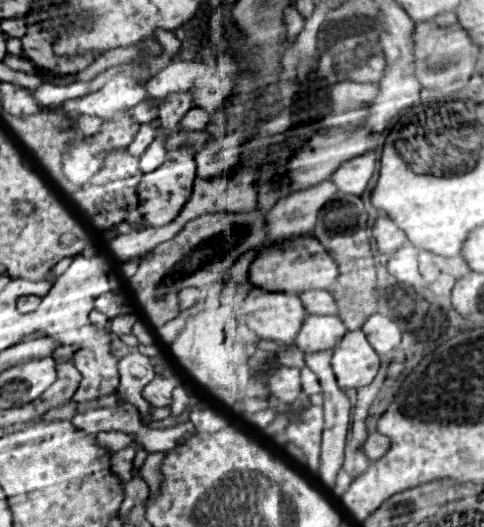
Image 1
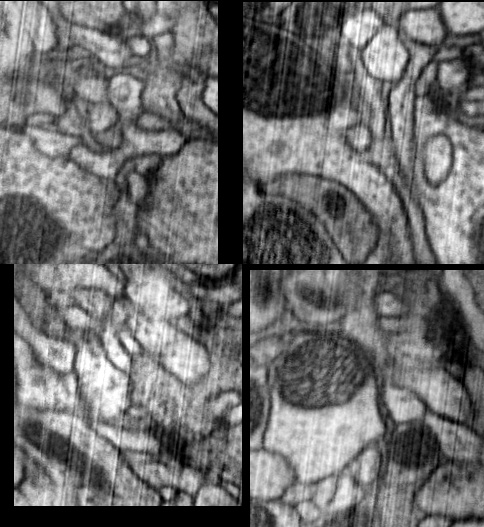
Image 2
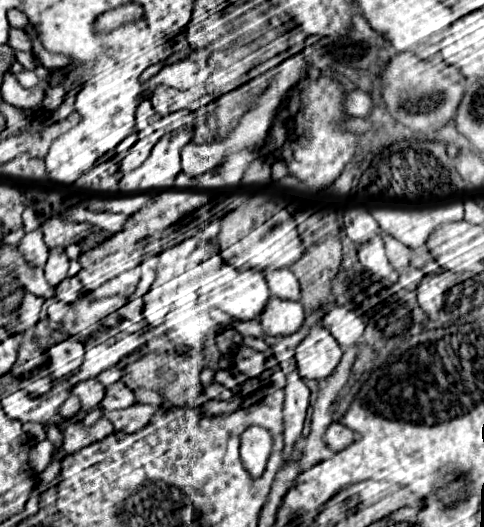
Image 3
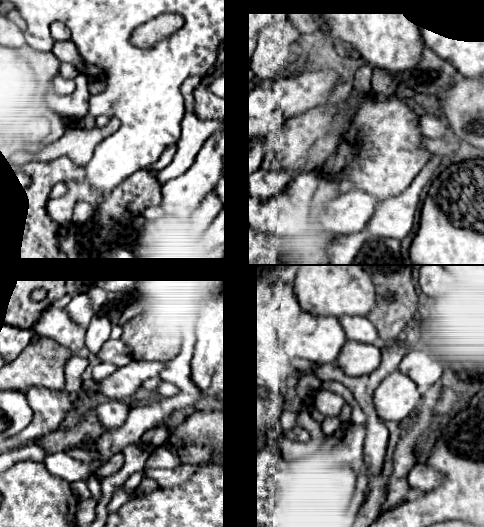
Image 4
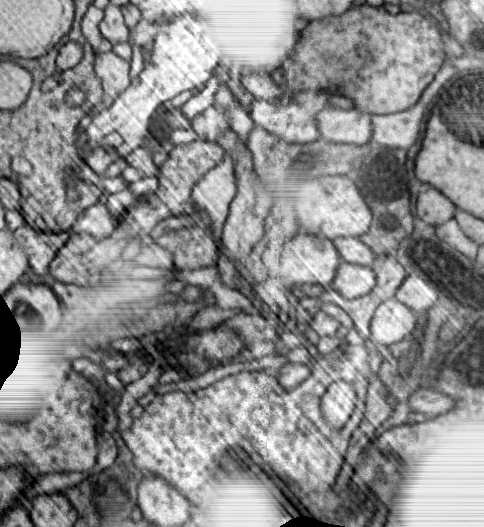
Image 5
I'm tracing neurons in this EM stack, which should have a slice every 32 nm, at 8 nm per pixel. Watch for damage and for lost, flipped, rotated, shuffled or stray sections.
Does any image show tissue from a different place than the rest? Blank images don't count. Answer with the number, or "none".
none

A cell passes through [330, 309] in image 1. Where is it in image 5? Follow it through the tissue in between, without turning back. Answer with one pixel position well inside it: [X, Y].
[350, 250]

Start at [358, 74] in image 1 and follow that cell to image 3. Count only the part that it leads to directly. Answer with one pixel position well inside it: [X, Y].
[357, 103]

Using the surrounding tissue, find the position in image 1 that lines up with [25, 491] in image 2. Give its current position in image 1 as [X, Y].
[246, 291]

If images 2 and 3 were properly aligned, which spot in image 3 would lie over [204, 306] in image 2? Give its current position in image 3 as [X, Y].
[58, 98]

